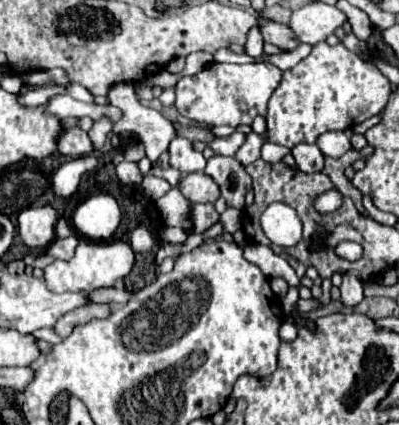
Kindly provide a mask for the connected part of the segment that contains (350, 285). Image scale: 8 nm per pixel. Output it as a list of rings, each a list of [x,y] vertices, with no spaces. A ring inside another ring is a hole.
[[[349,273],[343,275],[343,283],[339,289],[341,289],[341,301],[349,307],[357,305],[363,299],[363,283]]]

